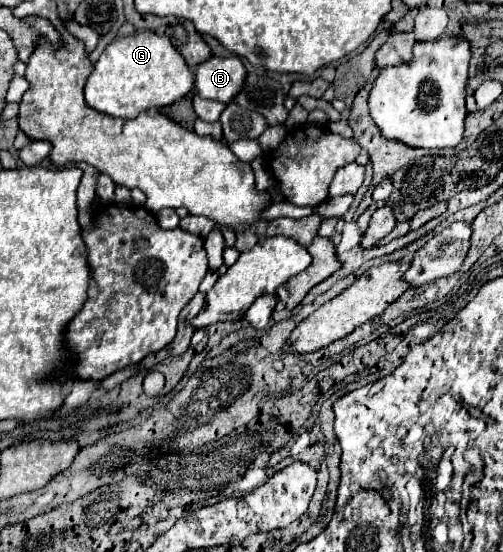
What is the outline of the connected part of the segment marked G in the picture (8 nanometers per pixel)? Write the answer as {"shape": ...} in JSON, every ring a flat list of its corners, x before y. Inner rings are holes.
{"shape":[[137,30,129,36,115,38,99,56,99,60,93,66,91,76,85,84,85,102,103,114,117,116,117,118,135,118,139,112,145,112,149,108,163,108,179,98,183,98,193,88,193,70,183,62,183,56,175,50,171,40,167,36,157,36,151,30]]}

